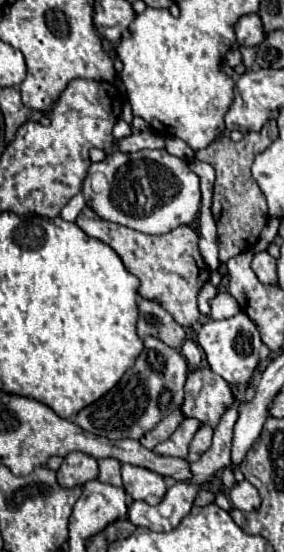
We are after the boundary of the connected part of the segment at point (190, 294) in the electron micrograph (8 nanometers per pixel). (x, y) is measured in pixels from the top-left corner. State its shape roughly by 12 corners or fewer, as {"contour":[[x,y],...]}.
{"contour":[[99,218],[77,226],[119,254],[139,294],[181,326],[197,322],[209,280],[199,236],[149,236]]}

